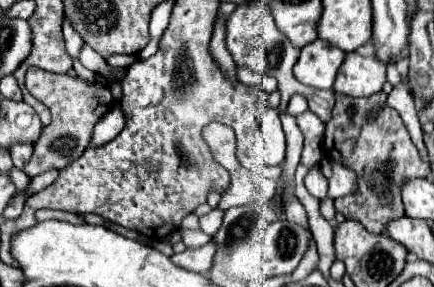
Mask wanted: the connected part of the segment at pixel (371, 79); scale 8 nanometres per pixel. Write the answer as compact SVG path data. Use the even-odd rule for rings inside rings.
M347 53L333 89L349 97L371 97L383 89L385 67L377 57L361 57L359 53Z

